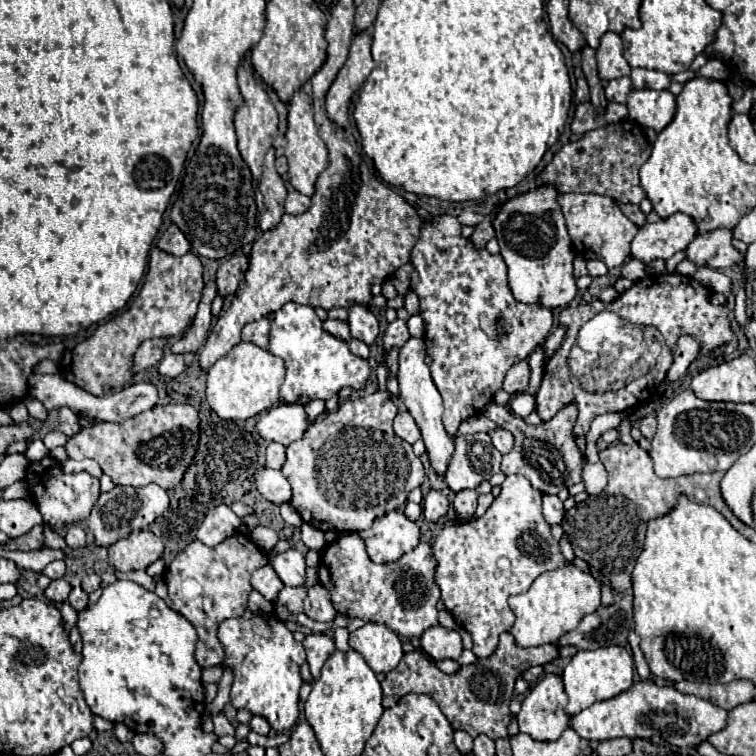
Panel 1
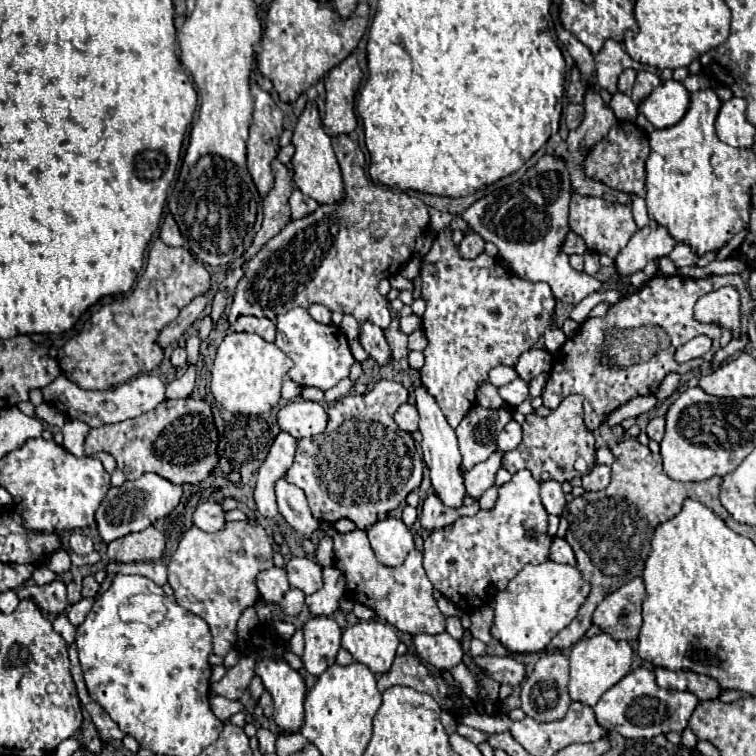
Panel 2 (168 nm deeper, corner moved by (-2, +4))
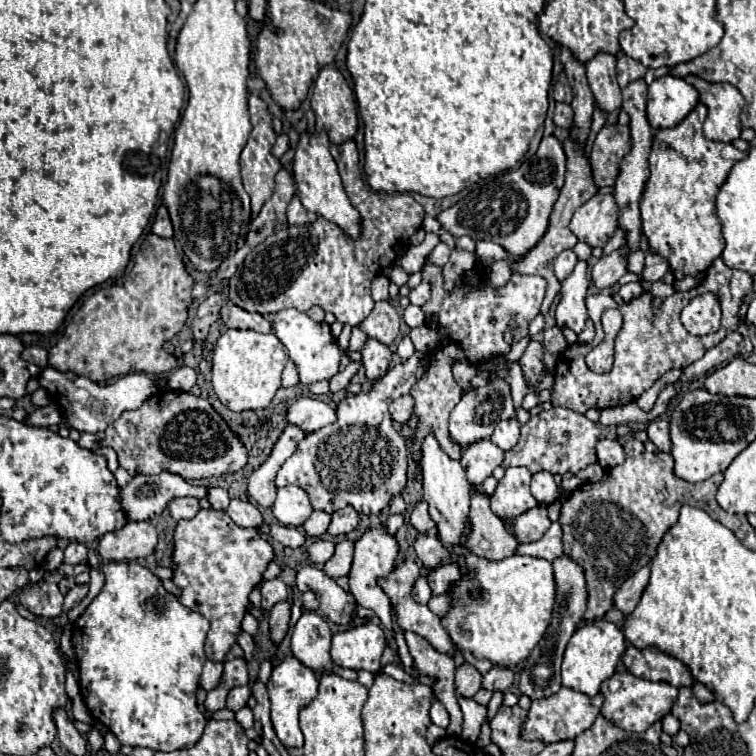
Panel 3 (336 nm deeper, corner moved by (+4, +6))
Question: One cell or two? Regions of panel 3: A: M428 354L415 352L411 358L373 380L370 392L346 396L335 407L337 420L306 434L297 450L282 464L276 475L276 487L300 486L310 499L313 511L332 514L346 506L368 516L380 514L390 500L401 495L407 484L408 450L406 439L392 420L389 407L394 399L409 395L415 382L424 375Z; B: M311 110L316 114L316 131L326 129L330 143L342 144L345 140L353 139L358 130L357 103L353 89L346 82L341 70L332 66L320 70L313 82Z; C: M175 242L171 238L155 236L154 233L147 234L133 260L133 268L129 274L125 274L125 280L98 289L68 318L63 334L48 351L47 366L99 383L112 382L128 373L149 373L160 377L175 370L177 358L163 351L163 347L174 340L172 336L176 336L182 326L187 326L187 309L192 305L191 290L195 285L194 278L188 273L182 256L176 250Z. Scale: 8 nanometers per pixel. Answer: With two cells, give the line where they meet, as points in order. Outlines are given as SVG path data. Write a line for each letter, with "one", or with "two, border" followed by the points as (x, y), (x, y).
A: one
B: one
C: one

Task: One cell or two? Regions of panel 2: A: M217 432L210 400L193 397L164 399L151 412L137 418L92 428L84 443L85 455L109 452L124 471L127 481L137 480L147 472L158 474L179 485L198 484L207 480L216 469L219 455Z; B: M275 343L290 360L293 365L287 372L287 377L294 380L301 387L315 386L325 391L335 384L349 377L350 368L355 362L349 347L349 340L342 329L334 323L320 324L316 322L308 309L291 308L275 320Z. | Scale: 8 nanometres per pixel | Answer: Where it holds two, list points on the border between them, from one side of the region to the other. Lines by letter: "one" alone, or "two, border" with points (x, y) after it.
A: one
B: one

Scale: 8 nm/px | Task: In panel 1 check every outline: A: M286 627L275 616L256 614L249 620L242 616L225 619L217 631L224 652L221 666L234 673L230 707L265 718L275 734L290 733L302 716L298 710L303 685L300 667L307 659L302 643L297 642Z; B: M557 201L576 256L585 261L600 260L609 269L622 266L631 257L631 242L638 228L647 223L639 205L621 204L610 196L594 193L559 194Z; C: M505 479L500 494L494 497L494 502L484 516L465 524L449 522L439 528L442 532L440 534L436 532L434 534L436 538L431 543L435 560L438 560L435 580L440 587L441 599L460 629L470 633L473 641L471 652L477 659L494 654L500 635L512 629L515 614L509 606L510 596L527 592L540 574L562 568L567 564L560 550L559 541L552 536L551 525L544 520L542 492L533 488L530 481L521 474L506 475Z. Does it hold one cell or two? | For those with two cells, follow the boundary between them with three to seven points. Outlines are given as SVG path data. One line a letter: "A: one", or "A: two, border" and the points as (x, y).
A: one
B: two, border (619, 203), (621, 211), (638, 227)
C: one

